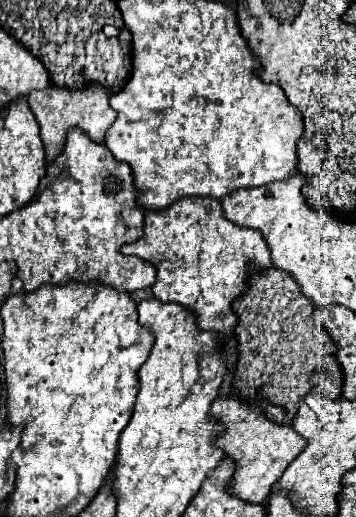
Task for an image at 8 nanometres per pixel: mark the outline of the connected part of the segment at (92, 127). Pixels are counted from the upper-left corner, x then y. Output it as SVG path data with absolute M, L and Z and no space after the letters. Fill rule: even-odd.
M49 84L43 90L29 92L27 102L41 126L41 140L45 146L47 162L53 160L65 144L65 134L69 128L79 126L85 130L95 142L103 142L107 128L115 122L117 112L109 106L109 94L101 84L89 84L85 88L59 88L55 84Z

